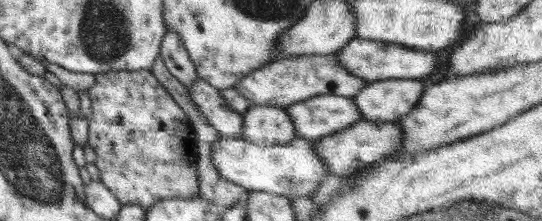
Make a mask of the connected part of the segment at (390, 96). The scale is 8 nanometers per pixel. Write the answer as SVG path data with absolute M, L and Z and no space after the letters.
M416 79L369 82L353 98L361 117L368 121L396 121L420 99L426 86Z

